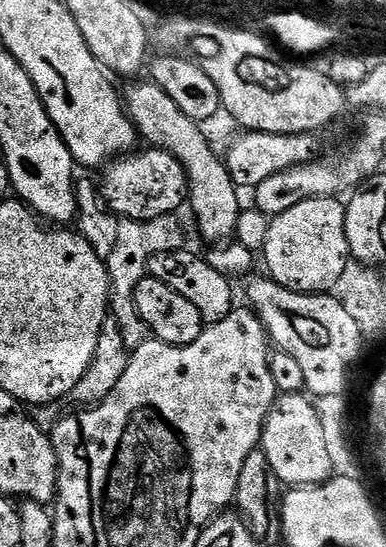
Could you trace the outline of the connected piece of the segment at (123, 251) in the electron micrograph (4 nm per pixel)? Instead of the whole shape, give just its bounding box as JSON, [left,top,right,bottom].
[105,213,184,342]

